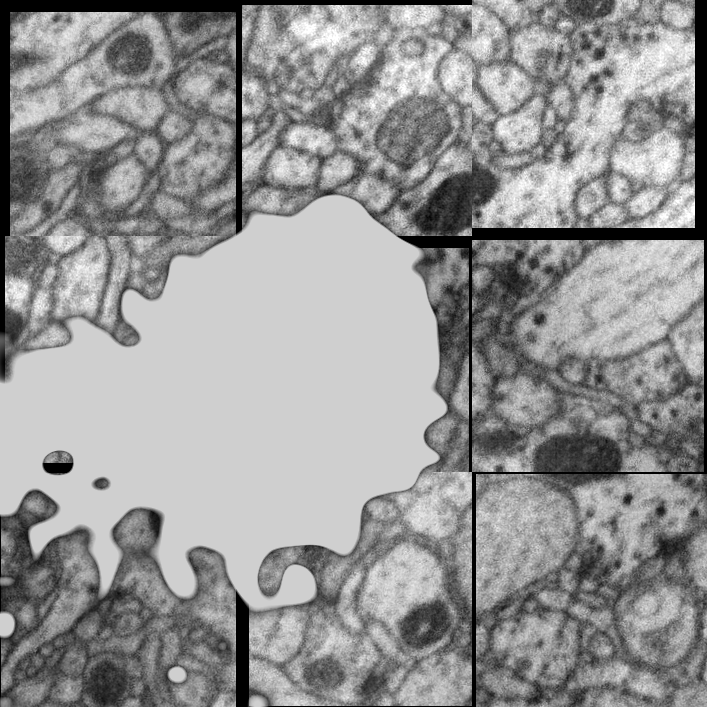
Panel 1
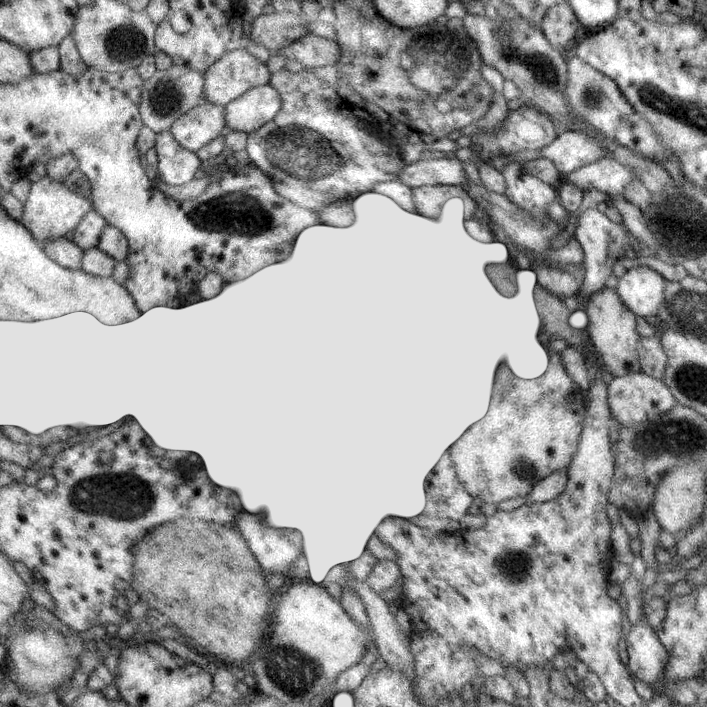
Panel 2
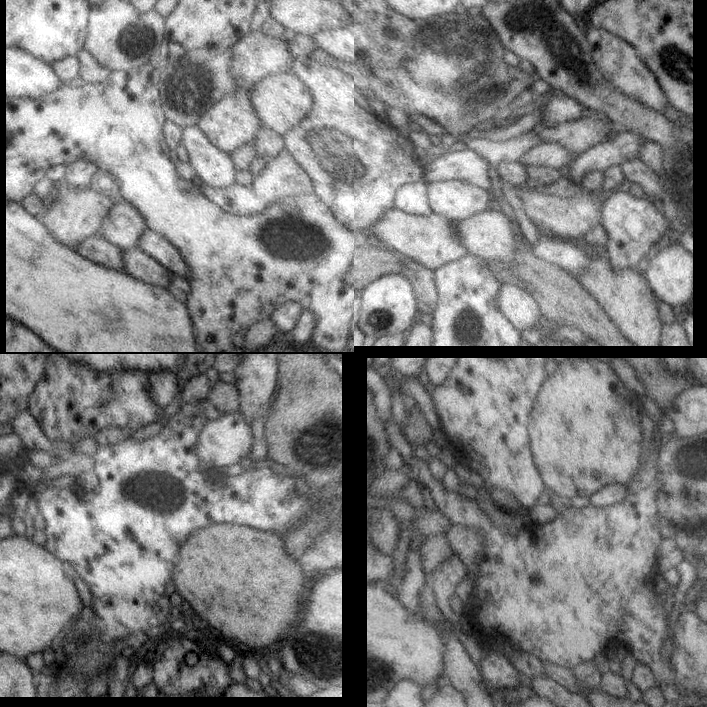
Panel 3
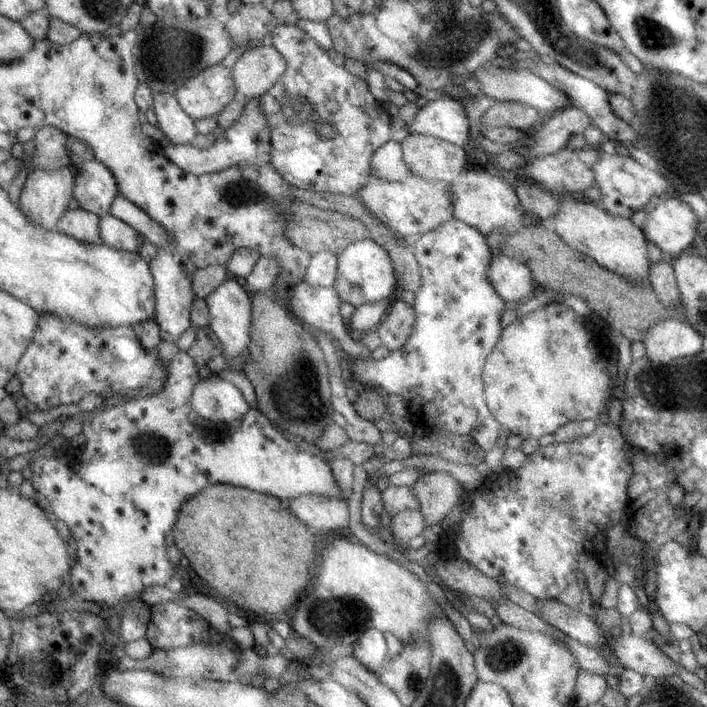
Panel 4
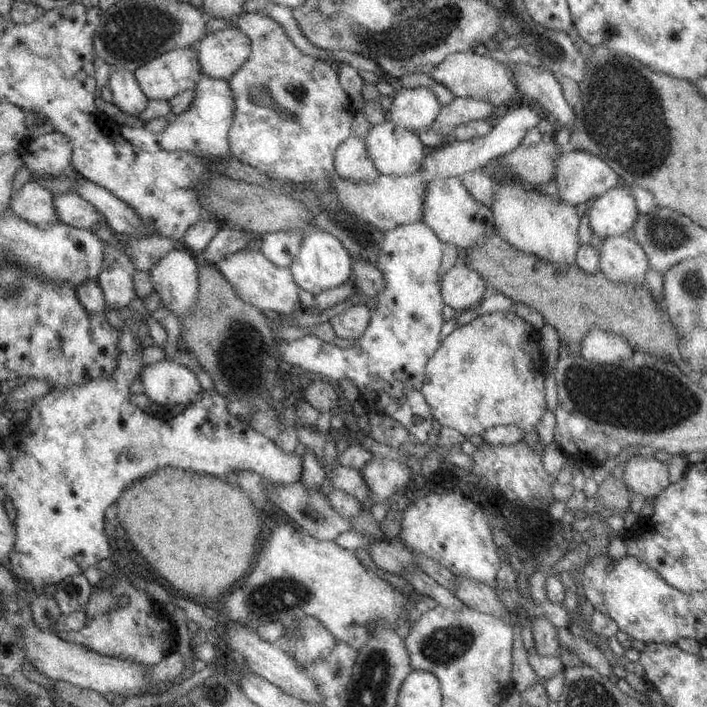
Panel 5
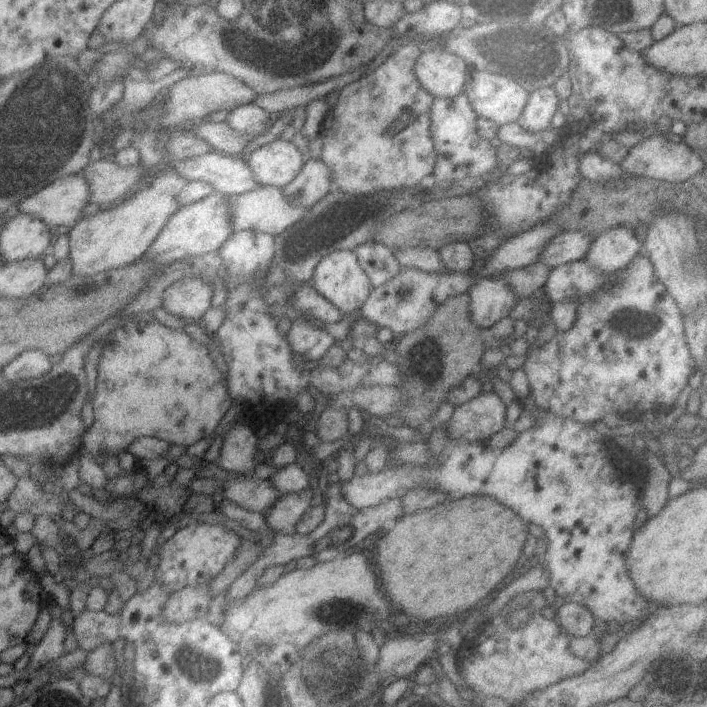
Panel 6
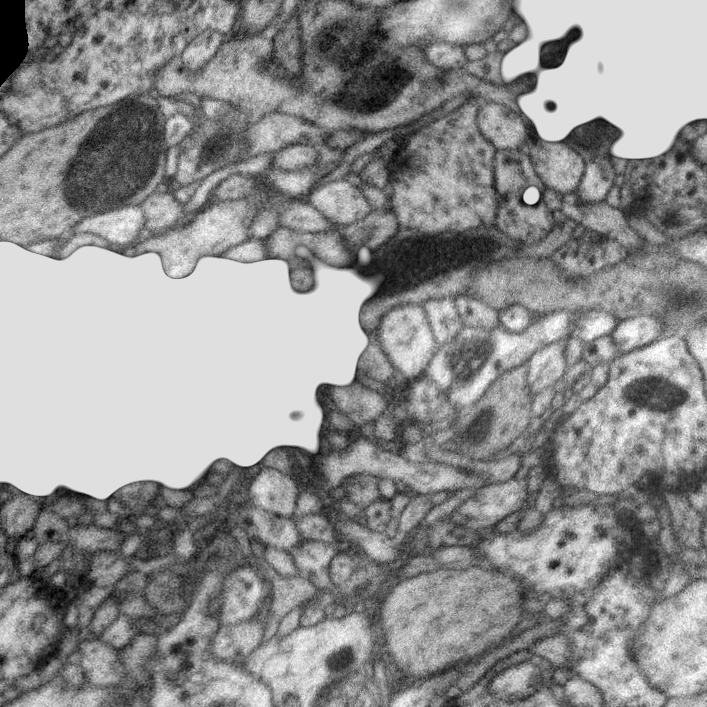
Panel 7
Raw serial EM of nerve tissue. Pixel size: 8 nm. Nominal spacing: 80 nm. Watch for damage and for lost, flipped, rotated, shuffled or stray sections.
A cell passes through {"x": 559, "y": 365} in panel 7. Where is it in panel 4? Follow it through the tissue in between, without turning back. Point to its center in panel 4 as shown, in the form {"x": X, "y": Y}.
{"x": 229, "y": 306}

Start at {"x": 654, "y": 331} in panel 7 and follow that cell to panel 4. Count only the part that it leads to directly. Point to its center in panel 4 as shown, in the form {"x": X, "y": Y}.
{"x": 81, "y": 224}

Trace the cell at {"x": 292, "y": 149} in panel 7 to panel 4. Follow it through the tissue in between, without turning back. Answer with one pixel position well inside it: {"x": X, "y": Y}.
{"x": 446, "y": 119}

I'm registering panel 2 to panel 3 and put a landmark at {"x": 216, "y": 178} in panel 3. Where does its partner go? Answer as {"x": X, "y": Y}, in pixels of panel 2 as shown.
{"x": 177, "y": 173}

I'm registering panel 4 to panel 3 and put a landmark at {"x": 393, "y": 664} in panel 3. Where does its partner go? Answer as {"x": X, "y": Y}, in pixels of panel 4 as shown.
{"x": 358, "y": 610}

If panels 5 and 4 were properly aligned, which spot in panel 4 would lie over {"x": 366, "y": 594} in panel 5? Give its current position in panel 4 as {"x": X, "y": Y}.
{"x": 436, "y": 607}

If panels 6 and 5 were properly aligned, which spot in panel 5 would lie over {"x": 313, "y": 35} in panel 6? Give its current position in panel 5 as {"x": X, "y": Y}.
{"x": 364, "y": 15}

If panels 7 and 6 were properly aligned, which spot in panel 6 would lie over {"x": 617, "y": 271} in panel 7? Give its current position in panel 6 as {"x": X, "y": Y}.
{"x": 569, "y": 192}

